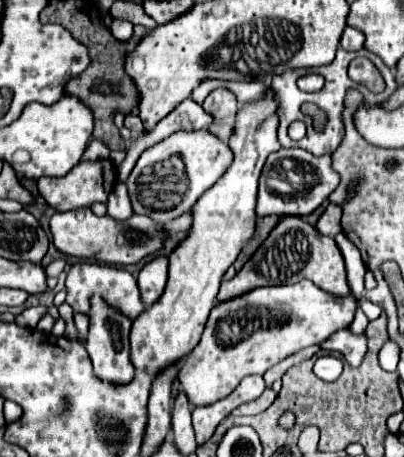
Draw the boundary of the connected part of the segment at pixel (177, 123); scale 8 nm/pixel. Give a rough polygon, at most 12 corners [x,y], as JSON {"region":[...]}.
{"region":[[184,99],[158,127],[126,147],[118,165],[124,183],[140,153],[176,131],[198,131],[212,119],[192,99]]}

